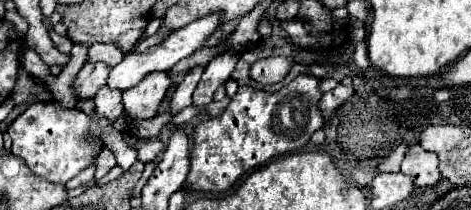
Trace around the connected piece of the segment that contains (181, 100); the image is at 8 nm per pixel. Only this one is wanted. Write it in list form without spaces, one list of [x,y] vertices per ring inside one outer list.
[[[195,66],[195,68],[183,78],[183,82],[175,88],[175,94],[173,94],[173,98],[171,98],[171,112],[173,112],[173,114],[179,114],[183,108],[191,106],[191,96],[193,96],[193,90],[195,90],[195,86],[197,86],[203,70],[205,70],[203,66]]]

